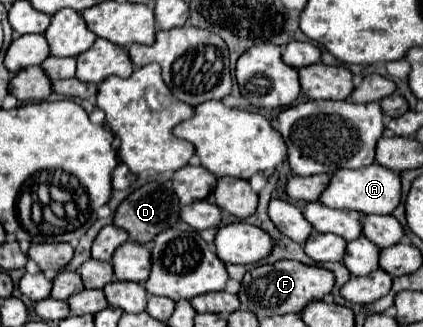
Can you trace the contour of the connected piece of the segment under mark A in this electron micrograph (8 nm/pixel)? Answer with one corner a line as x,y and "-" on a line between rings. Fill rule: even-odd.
372,163
362,169
338,169
330,177
330,183
326,191
322,191
318,201
324,203
326,207
334,207
334,209
348,207
364,215
370,213
390,215
400,203
400,175
394,171
386,171
386,167
378,167
378,163
-
344,203
356,203
356,205
344,205

